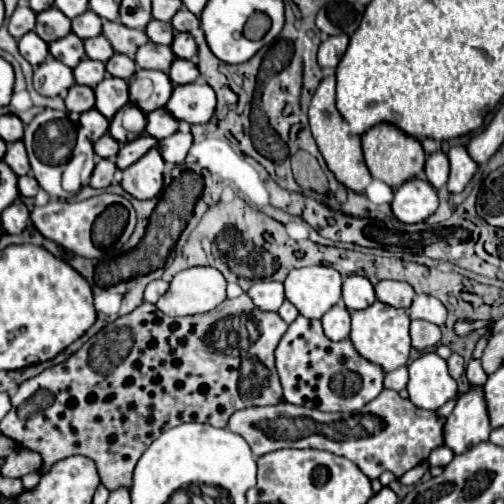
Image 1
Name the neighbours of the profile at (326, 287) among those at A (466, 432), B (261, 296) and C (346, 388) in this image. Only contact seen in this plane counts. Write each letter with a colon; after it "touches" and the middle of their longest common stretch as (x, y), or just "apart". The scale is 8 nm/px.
A: apart
B: touches (283, 290)
C: touches (309, 317)

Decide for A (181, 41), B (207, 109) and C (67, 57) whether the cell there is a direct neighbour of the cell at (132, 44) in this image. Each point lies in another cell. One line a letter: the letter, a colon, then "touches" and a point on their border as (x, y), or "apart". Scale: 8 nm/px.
A: apart
B: apart
C: apart

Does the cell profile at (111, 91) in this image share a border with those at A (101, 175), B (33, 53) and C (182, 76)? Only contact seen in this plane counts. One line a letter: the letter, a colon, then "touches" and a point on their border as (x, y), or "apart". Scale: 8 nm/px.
A: apart
B: apart
C: apart

